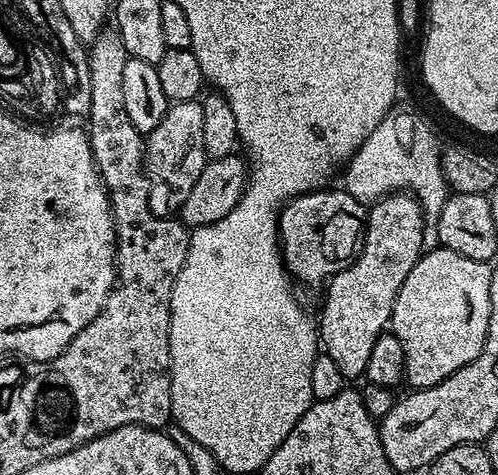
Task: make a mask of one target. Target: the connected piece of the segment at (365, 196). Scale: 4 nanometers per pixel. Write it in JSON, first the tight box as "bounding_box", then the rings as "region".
{"bounding_box":[344,109,448,220],"region":[[[395,109],[380,121],[380,125],[376,125],[376,129],[372,129],[368,141],[360,145],[358,152],[346,164],[344,190],[364,205],[373,205],[395,192],[411,191],[422,204],[425,218],[437,220],[448,198],[442,153],[437,137],[416,112]]]}

